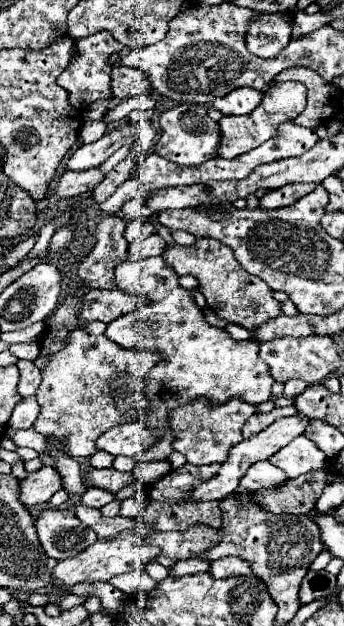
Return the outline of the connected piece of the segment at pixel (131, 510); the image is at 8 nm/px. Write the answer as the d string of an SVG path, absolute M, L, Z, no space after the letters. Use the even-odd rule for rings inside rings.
M129 497L129 499L125 499L125 501L121 503L119 515L121 515L121 517L129 517L129 519L137 519L137 517L141 515L143 507L145 507L145 503L143 503L139 497Z

